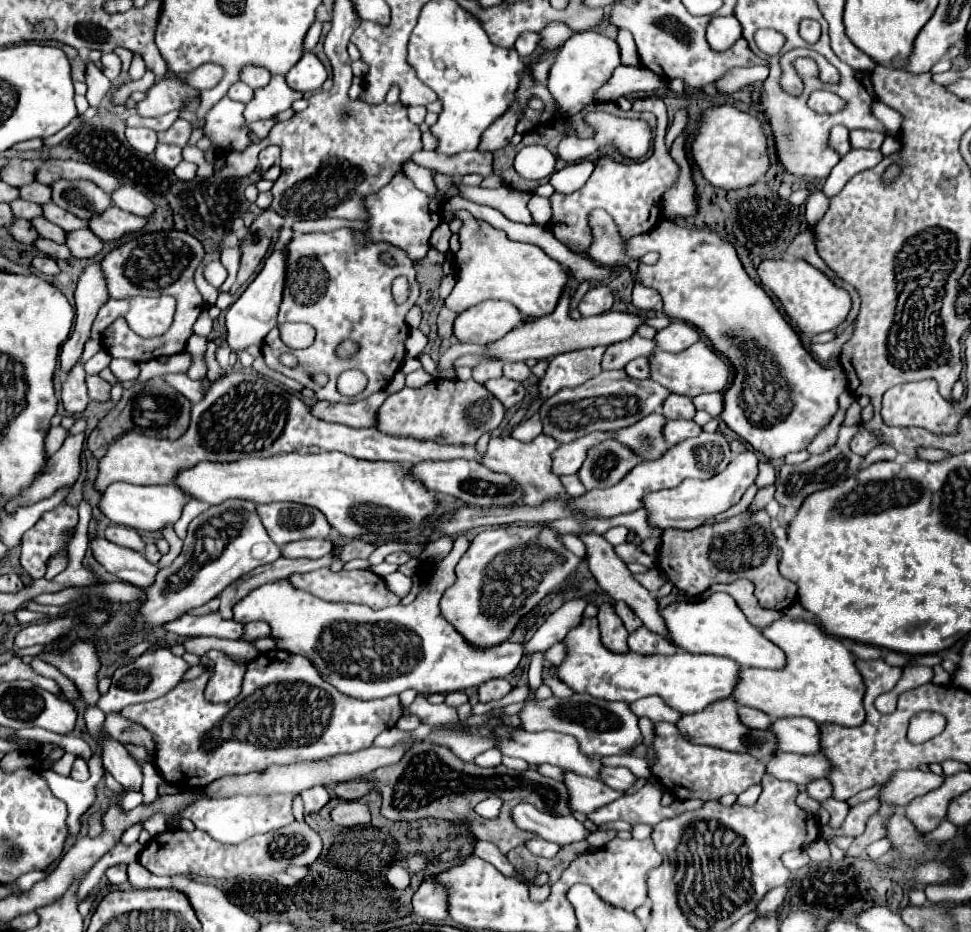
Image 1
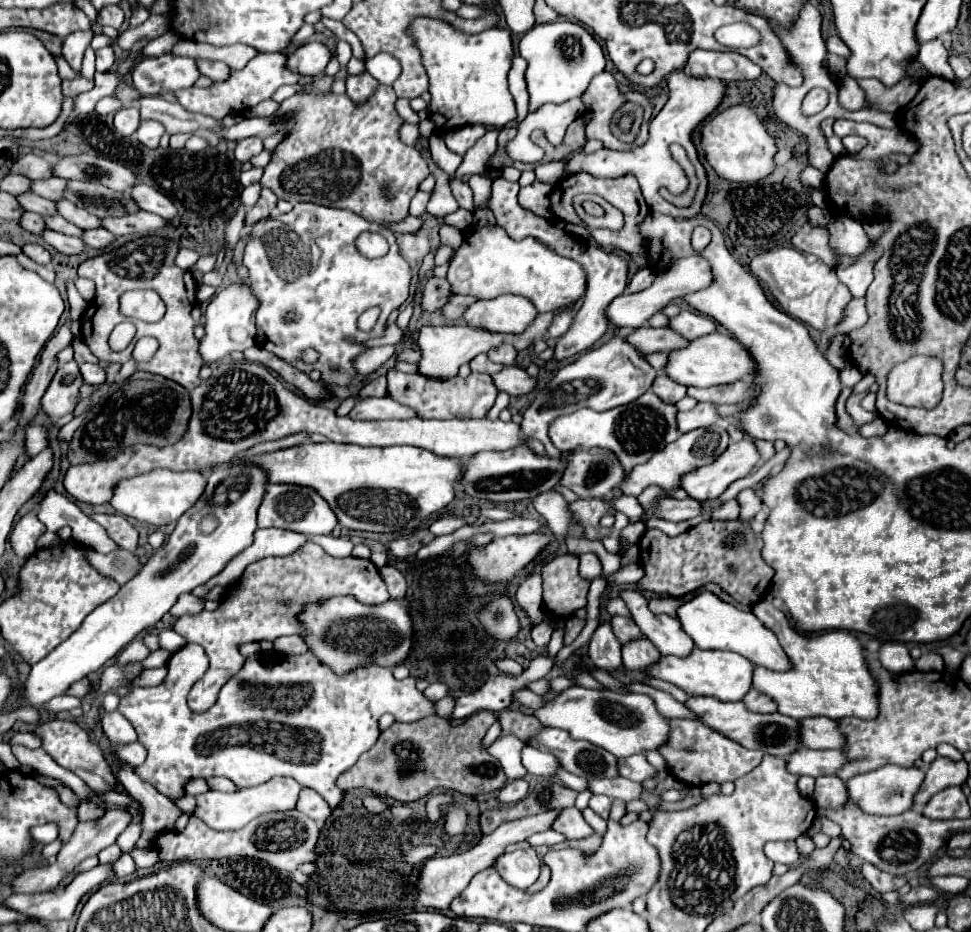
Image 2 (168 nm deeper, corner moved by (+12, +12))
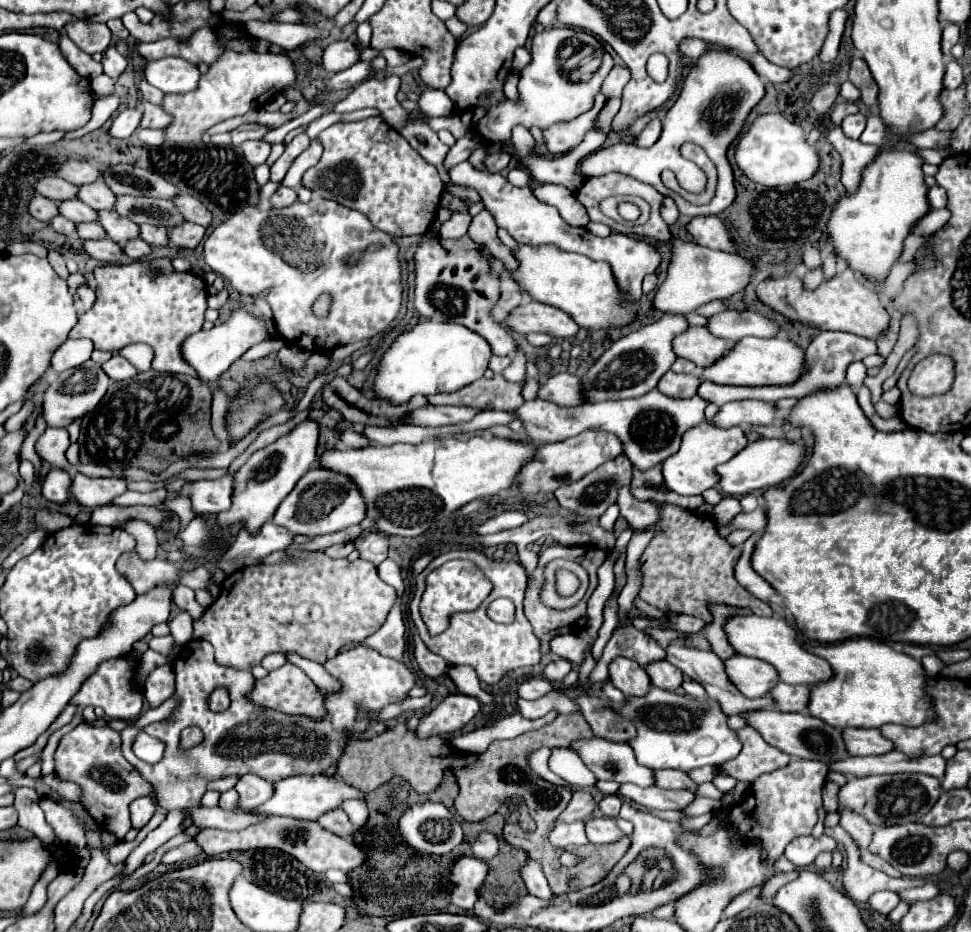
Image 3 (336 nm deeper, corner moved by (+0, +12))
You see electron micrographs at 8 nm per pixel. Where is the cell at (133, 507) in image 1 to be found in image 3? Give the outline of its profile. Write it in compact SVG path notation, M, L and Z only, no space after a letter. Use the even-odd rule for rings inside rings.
M223 475L213 481L193 481L183 487L183 493L191 497L193 509L197 515L201 513L221 513L229 509L233 497L233 477Z

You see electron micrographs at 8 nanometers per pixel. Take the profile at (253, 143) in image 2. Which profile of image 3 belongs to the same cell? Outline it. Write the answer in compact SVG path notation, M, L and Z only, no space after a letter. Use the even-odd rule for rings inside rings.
M245 141L245 143L241 145L241 151L243 151L245 159L247 159L253 167L257 167L257 165L265 163L265 159L269 157L271 145L265 143L265 141Z

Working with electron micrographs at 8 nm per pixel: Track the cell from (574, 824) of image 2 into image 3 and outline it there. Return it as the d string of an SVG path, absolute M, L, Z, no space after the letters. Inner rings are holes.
M595 817L585 823L585 829L587 829L589 843L593 845L609 845L625 837L625 833L617 827L615 819L611 817Z

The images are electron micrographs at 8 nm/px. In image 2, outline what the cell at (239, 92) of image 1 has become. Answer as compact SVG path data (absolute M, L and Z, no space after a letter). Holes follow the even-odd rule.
M197 61L197 67L199 67L201 75L209 77L211 81L227 81L229 73L231 73L231 69L221 61L213 61L213 63L211 61Z

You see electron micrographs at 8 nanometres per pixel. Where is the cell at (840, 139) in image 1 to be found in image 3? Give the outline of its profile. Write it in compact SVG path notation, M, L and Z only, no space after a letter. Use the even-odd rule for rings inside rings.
M837 101L833 111L831 111L831 119L835 125L841 125L841 119L845 115L851 115L851 113L857 113L859 111L859 105L857 103L851 103L851 101Z

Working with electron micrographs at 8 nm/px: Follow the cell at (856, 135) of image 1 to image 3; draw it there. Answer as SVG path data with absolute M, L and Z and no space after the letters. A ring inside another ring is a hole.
M855 113L855 115L847 115L843 121L841 121L841 129L847 137L851 139L859 139L863 129L865 129L865 115L863 113Z

